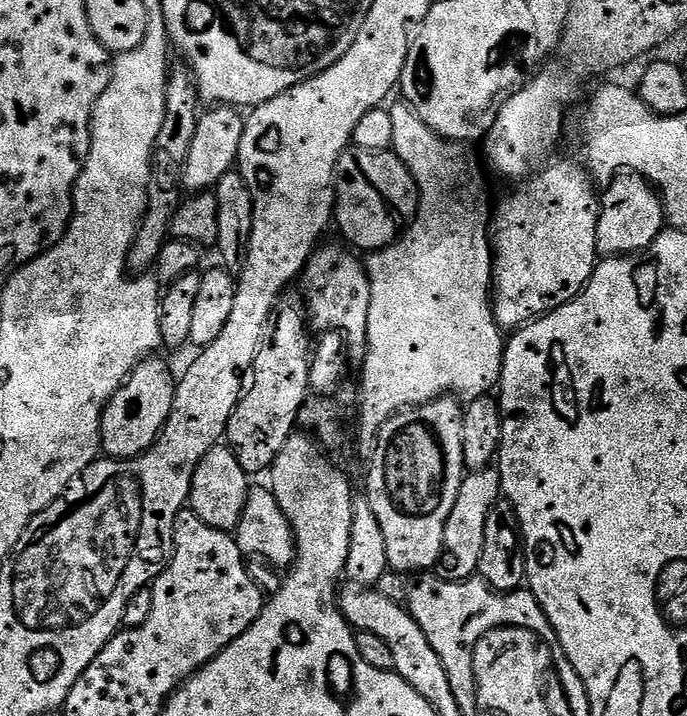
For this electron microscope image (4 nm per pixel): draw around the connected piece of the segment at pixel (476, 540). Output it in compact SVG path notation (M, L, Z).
M495 467L472 470L465 475L458 494L458 502L454 502L454 510L450 510L450 518L446 522L445 553L442 557L444 579L471 580L479 573L482 542L486 534L486 518L501 496L500 474Z

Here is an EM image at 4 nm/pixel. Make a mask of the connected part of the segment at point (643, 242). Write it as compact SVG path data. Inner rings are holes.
M620 174L602 192L596 251L601 257L635 256L648 251L660 233L665 231L664 201L644 176Z

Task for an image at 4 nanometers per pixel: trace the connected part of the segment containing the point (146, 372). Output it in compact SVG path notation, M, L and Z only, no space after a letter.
M145 358L108 399L100 427L100 446L105 457L129 460L140 456L163 434L174 406L178 380L175 375L172 377L172 368L166 361L156 359L160 358Z

